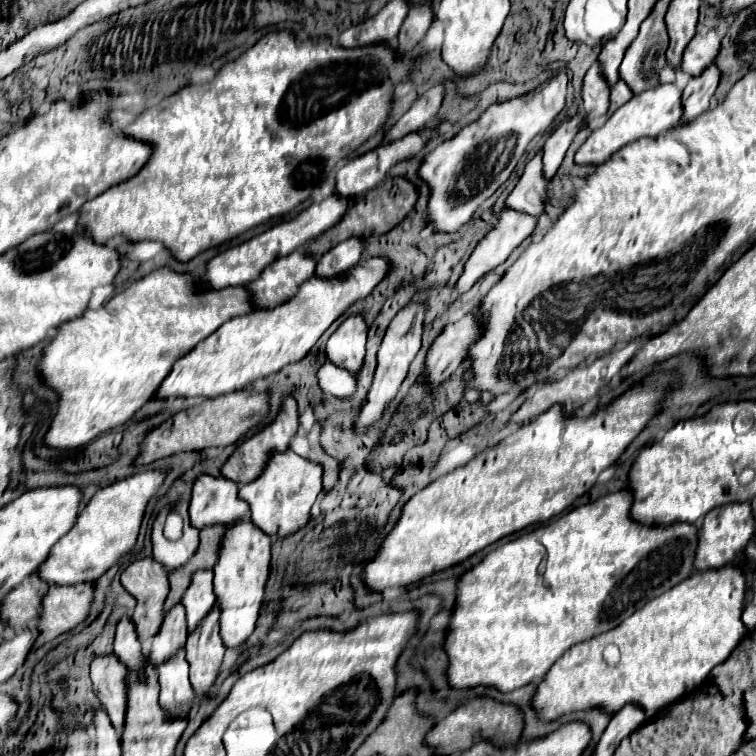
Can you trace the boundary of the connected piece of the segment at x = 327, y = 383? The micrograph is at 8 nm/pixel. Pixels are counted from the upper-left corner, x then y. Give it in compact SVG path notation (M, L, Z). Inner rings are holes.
M324 362L318 368L318 386L324 394L344 398L356 390L356 376L332 362Z

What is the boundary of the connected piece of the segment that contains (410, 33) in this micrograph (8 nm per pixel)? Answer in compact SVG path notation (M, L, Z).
M430 2L412 8L400 28L396 50L400 50L400 54L410 54L416 48L416 44L424 38L424 34L428 32L432 20L434 20L434 16L432 16Z

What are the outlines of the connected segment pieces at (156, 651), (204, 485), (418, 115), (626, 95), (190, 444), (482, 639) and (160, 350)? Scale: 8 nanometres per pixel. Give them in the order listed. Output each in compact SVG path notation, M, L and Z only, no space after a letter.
M182 604L172 606L172 610L164 614L164 622L160 624L160 630L154 636L154 644L150 652L150 660L154 662L154 666L170 658L178 648L182 648L186 644L186 636L188 630L186 630L184 606Z
M202 474L194 480L190 500L192 526L232 524L248 516L248 504L238 498L238 484L224 476Z
M436 84L428 92L424 92L414 102L414 106L386 132L384 142L394 142L394 140L404 138L410 132L418 132L426 122L430 122L430 120L436 118L440 102L442 102L442 86Z
M620 78L620 80L616 82L616 86L612 86L612 94L610 94L610 112L608 112L608 114L612 114L616 108L620 108L624 102L628 102L632 96L634 96L632 90L630 90L628 84Z
M232 392L226 396L218 396L214 400L204 400L202 404L198 404L190 410L178 412L178 414L170 416L166 422L162 422L158 428L154 428L142 440L140 454L134 460L134 464L136 466L152 464L156 460L162 460L162 458L178 454L178 452L204 452L208 448L230 446L264 418L266 402L268 402L266 392L258 392L252 396L246 392Z
M620 490L614 494L608 494L604 498L598 498L596 502L584 504L568 512L566 516L548 522L528 534L522 534L520 538L492 550L478 566L468 570L456 590L456 606L452 612L452 618L446 626L446 640L444 640L444 650L448 654L448 686L454 690L464 690L464 688L476 688L476 686L486 686L494 688L498 692L512 692L516 688L522 688L526 684L538 684L550 666L574 644L586 642L588 638L594 638L596 634L608 632L616 628L620 622L624 622L632 612L642 608L646 602L652 598L664 594L678 582L686 580L692 574L692 562L694 562L694 552L696 552L696 526L694 524L672 524L668 528L644 528L642 524L634 522L630 518L630 506L632 506L632 496L628 490Z
M160 268L120 290L98 310L88 310L80 318L62 324L56 338L44 348L34 366L38 378L58 394L58 408L50 420L42 444L54 450L74 450L108 430L124 426L134 412L152 398L178 358L188 354L188 350L208 338L224 322L250 314L250 310L250 298L240 286L196 292L196 286L192 286L192 274L178 274L168 268Z

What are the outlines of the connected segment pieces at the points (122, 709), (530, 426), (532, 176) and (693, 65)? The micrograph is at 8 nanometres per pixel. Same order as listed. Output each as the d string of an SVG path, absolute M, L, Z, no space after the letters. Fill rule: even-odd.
M112 652L100 654L92 660L90 676L94 682L94 692L118 734L124 730L126 716L126 674L128 668Z
M654 374L644 384L634 386L608 408L594 412L586 418L566 418L560 406L536 416L528 424L522 424L516 432L504 438L498 446L482 450L468 464L452 470L414 494L402 508L402 514L394 528L386 534L376 556L362 570L362 582L368 592L384 592L386 588L406 588L434 572L442 572L454 564L464 562L468 556L484 550L496 540L524 530L526 526L550 520L568 508L578 496L586 494L596 482L598 474L612 466L626 446L644 430L646 422L656 416L660 402L666 396L666 388L672 382L672 374Z
M540 150L526 164L522 178L518 180L516 188L506 200L506 206L532 216L540 216L544 212L546 188L548 188L548 180L544 178L544 172L542 172L542 150Z
M700 30L684 52L682 70L690 76L698 76L706 66L716 60L720 52L720 42L722 36L718 36L716 30Z

